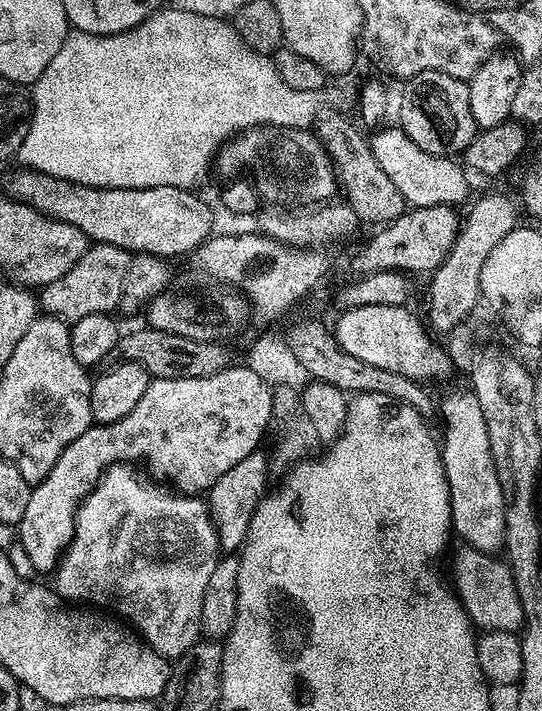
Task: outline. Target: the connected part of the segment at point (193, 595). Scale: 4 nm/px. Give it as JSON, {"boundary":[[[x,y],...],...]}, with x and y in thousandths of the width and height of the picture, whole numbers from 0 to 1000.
{"boundary":[[[236,650],[205,653],[185,667],[185,675],[162,698],[142,710],[133,758],[101,797],[100,830],[125,847],[153,847],[185,858],[208,855],[216,861],[212,865],[231,866],[221,869],[234,873],[292,921],[330,925],[371,899],[373,841],[380,824],[387,824],[399,790],[410,782],[406,759],[382,707],[367,696],[297,684],[264,662],[249,664],[244,658],[249,657]]]}

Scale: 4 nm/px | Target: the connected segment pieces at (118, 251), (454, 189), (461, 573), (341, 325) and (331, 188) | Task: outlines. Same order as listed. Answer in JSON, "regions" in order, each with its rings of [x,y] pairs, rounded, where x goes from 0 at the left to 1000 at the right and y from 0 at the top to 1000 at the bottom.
{"regions":[[[[172,342],[144,363],[140,373],[103,397],[83,399],[70,411],[70,428],[90,444],[131,453],[159,442],[199,442],[220,429],[225,395],[232,388],[238,356],[231,349]]],[[[736,177],[707,180],[694,183],[703,183],[703,186],[685,187],[683,191],[690,222],[697,225],[707,239],[712,239],[714,249],[732,262],[747,288],[764,293],[849,290],[849,286],[863,276],[865,243],[832,219],[786,217],[779,205],[756,200],[753,190]]],[[[849,768],[834,782],[830,821],[849,844],[849,851],[860,858],[865,872],[880,885],[893,889],[958,890],[967,882],[963,847],[948,824],[943,799],[928,786],[915,786],[923,785],[862,768]]],[[[661,430],[633,435],[616,460],[622,487],[666,509],[727,526],[744,526],[769,537],[815,533],[819,523],[832,520],[834,512],[825,498],[795,478],[799,474],[786,466],[784,457],[777,451],[775,457],[753,436],[745,430]]],[[[456,180],[406,210],[395,231],[413,250],[448,243],[443,242],[448,236],[465,236],[472,267],[494,284],[548,281],[554,290],[589,290],[611,283],[624,270],[613,224],[585,187],[566,180]]]]}

